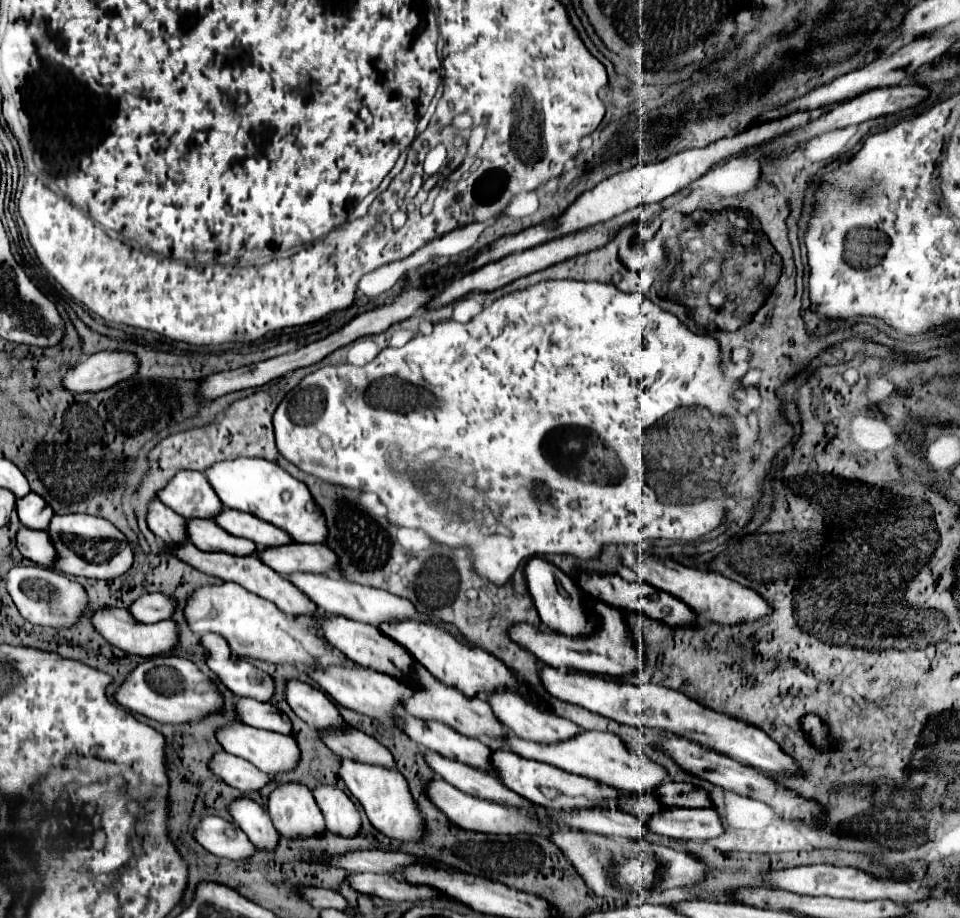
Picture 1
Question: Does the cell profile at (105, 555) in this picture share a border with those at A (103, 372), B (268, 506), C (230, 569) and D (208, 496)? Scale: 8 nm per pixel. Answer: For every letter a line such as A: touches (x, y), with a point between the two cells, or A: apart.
A: apart
B: apart
C: apart
D: apart

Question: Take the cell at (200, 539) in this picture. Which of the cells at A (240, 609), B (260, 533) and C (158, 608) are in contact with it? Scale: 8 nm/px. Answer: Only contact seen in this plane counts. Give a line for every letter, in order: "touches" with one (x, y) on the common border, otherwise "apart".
A: apart
B: touches (236, 535)
C: apart

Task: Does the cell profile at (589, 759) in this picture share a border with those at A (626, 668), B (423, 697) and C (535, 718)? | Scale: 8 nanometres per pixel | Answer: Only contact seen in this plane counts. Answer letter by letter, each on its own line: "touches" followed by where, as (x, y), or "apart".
A: apart
B: touches (504, 739)
C: touches (541, 743)

